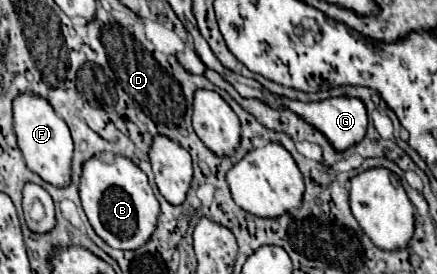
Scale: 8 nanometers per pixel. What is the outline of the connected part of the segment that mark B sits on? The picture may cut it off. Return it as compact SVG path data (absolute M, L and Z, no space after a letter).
M98 157L88 159L82 171L80 199L96 235L114 249L134 251L142 247L156 229L160 205L148 185L148 177L130 159L118 157L116 165L104 165Z

